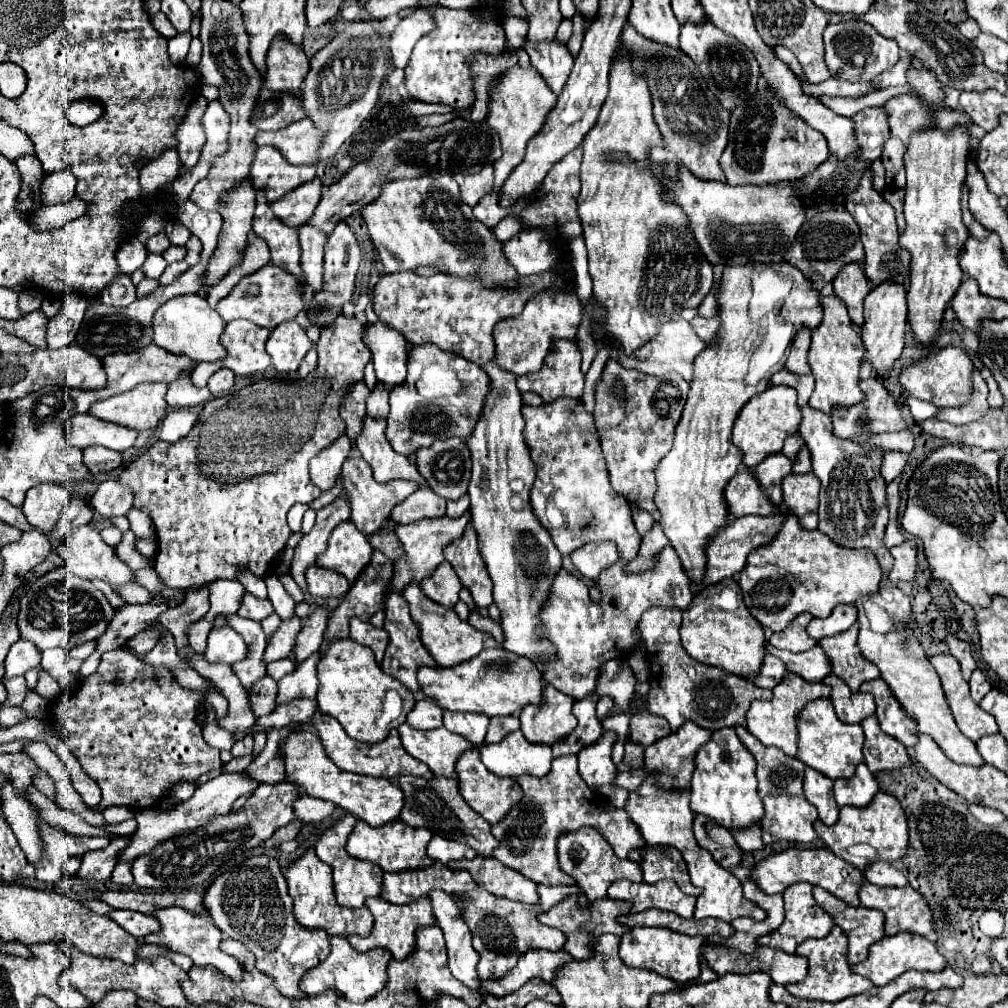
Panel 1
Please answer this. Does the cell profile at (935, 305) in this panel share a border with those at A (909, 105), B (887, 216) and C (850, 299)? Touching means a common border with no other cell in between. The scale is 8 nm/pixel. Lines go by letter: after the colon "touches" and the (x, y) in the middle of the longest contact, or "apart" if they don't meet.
A: touches (939, 129)
B: touches (909, 255)
C: apart

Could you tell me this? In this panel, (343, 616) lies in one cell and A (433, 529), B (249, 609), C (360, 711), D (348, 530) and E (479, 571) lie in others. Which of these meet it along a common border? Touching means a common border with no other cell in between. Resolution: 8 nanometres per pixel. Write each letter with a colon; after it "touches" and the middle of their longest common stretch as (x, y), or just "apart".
A: touches (390, 579)
B: apart
C: touches (335, 640)
D: touches (364, 567)
E: apart

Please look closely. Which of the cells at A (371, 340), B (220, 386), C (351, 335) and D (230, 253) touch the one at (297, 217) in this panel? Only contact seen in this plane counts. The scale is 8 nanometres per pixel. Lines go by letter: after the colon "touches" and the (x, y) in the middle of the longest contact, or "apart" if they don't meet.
A: apart
B: apart
C: apart
D: apart

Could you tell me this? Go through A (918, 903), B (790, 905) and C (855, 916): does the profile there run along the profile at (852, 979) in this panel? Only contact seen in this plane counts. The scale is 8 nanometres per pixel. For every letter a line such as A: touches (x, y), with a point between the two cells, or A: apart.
A: apart
B: touches (814, 938)
C: touches (847, 942)

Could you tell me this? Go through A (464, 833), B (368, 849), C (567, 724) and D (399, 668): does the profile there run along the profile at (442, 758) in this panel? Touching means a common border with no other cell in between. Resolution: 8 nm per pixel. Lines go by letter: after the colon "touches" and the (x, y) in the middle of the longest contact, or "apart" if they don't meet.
A: touches (445, 777)
B: apart
C: apart
D: apart

